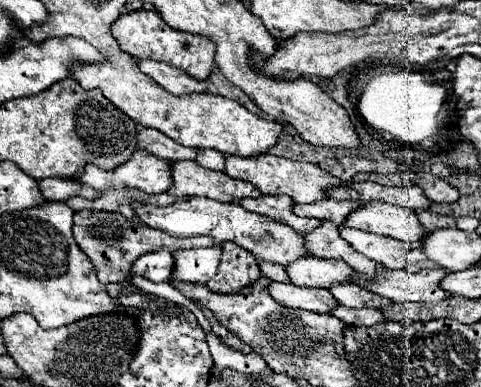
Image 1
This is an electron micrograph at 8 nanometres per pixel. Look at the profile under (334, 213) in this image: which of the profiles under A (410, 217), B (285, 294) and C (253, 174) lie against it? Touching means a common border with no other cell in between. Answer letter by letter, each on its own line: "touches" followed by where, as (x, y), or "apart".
A: touches (351, 213)
B: apart
C: touches (311, 201)

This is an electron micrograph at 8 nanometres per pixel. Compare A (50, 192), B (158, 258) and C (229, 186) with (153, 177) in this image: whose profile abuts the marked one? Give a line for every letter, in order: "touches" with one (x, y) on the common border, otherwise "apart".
A: touches (89, 185)
B: apart
C: touches (171, 176)

